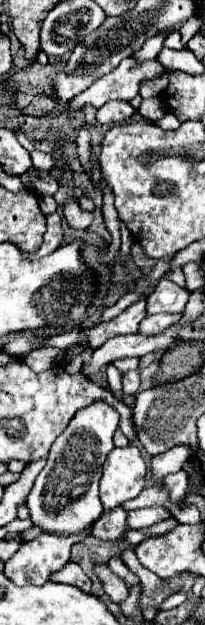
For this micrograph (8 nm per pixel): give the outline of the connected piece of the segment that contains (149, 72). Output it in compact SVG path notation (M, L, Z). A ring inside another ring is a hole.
M135 58L123 60L113 72L101 76L101 80L75 96L71 102L71 110L79 110L83 104L101 108L109 100L131 100L139 94L139 88L145 80L159 78L163 72L165 68L157 58L147 62L137 62Z

